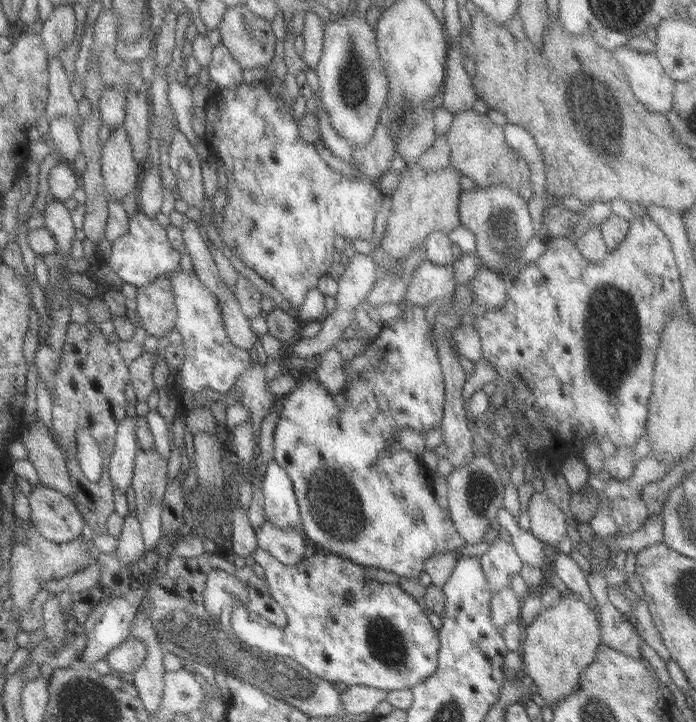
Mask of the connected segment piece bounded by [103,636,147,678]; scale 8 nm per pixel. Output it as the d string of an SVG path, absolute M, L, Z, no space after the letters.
M128 636L121 644L111 649L103 658L110 670L123 673L127 678L143 662L147 654L143 641Z

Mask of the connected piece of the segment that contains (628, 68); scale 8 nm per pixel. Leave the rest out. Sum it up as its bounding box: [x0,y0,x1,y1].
[612,48,674,114]

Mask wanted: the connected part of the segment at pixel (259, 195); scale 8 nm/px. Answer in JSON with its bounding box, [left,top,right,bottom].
[203,81,381,309]

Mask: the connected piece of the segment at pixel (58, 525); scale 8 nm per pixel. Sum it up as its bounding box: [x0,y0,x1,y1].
[29,485,86,544]

